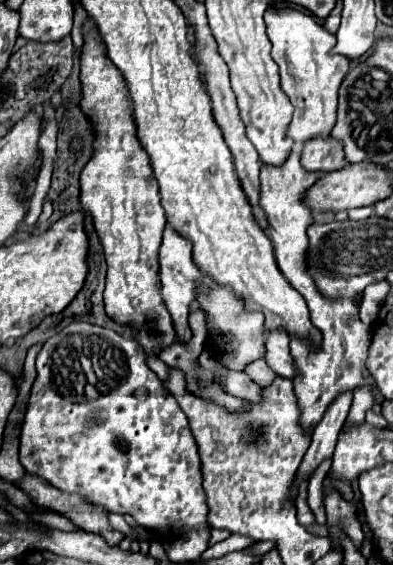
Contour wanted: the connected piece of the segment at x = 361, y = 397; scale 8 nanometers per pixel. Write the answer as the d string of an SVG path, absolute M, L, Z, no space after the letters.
M360 386L354 390L354 402L352 402L352 408L350 408L350 414L348 414L348 422L350 424L360 424L364 422L364 414L366 410L374 404L374 398L372 398L372 392L370 388L366 386Z

